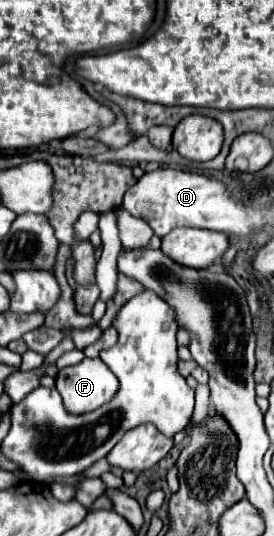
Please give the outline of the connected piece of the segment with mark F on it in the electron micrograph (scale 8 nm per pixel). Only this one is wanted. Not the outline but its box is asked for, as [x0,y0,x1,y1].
[56,357,118,415]

